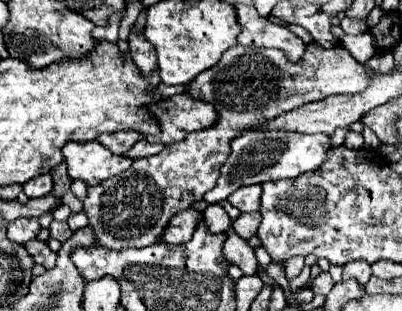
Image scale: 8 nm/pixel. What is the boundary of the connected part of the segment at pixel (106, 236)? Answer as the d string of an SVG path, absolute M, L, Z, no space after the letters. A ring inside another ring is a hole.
M308 43L304 57L294 63L288 61L286 55L278 49L260 49L260 47L244 47L244 45L234 45L228 49L218 65L210 67L208 71L202 71L194 81L186 85L186 93L198 101L212 103L214 109L218 111L218 119L212 127L188 133L186 139L166 145L158 155L154 157L144 157L144 159L134 159L130 171L124 171L122 175L114 175L106 181L102 181L96 187L88 187L88 195L82 201L84 213L90 221L90 227L94 227L94 239L98 239L100 247L106 247L110 251L122 251L126 247L148 247L154 245L162 239L162 231L166 231L166 223L184 209L190 209L196 201L204 197L210 187L218 181L218 171L222 163L226 163L226 155L230 155L230 143L242 135L248 129L264 125L268 119L274 119L294 107L312 103L312 101L322 101L330 95L338 93L360 93L366 89L370 79L380 77L386 73L380 73L376 69L366 67L364 63L358 63L348 49L344 47L332 47L324 49L318 43Z

